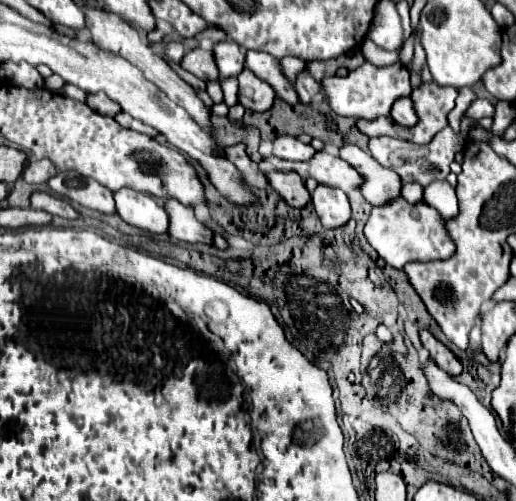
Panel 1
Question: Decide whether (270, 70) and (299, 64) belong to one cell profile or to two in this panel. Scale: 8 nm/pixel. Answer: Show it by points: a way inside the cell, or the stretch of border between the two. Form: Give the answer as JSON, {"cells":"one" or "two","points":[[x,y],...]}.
{"cells":"two","points":[[280,60],[280,65],[283,74],[285,75],[285,77],[287,77],[287,79],[289,79],[289,81],[291,81],[291,84],[294,85]]}

